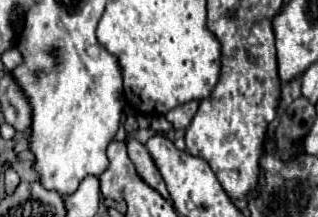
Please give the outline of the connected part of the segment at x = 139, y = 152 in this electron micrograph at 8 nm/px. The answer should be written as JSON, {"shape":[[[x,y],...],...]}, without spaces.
{"shape":[[[130,138],[130,140],[126,142],[126,146],[128,146],[128,156],[130,156],[130,160],[134,162],[134,166],[136,166],[138,174],[142,176],[142,180],[144,180],[146,184],[150,184],[154,190],[158,190],[166,200],[170,200],[168,190],[166,190],[166,184],[164,184],[164,180],[162,180],[162,176],[160,176],[156,164],[154,164],[152,156],[148,154],[146,146],[140,144],[136,138]]]}

